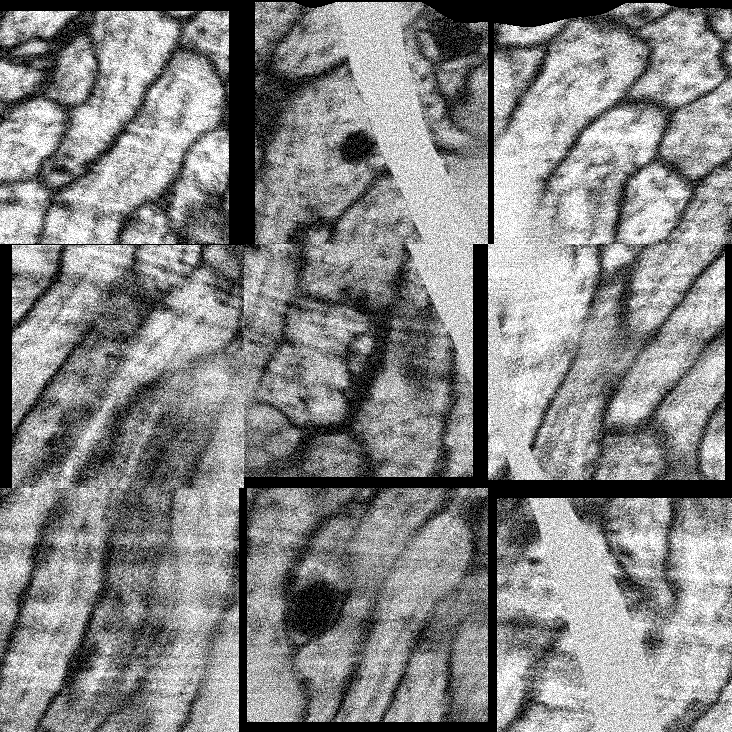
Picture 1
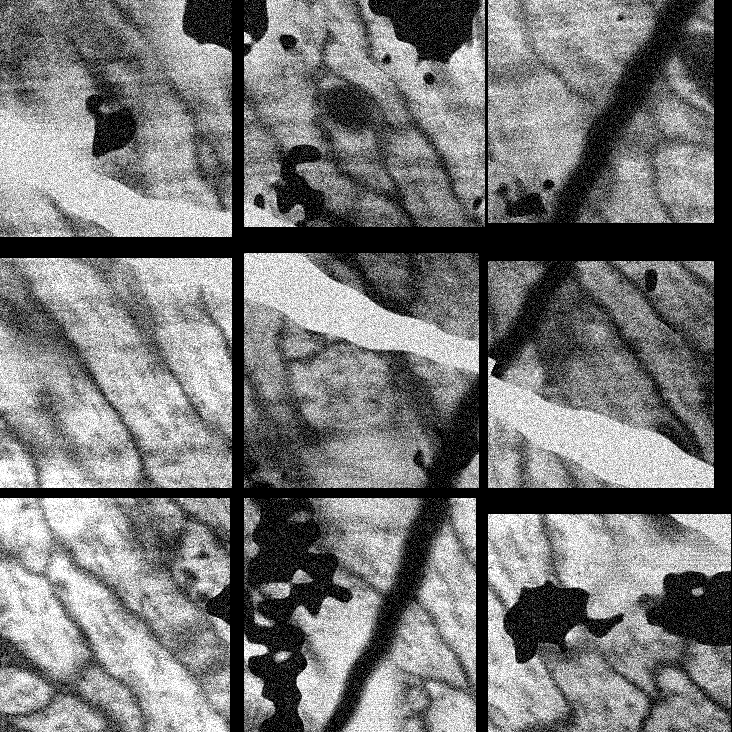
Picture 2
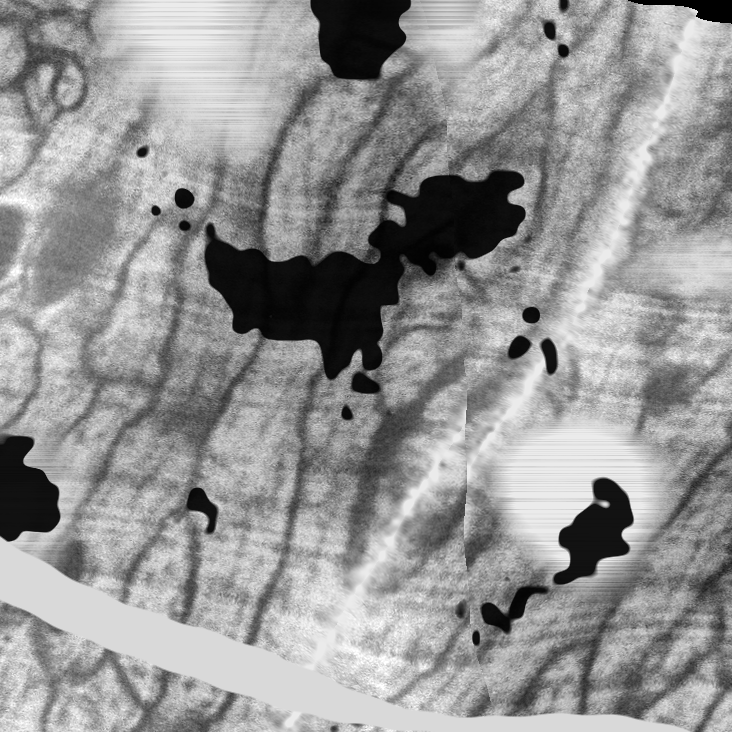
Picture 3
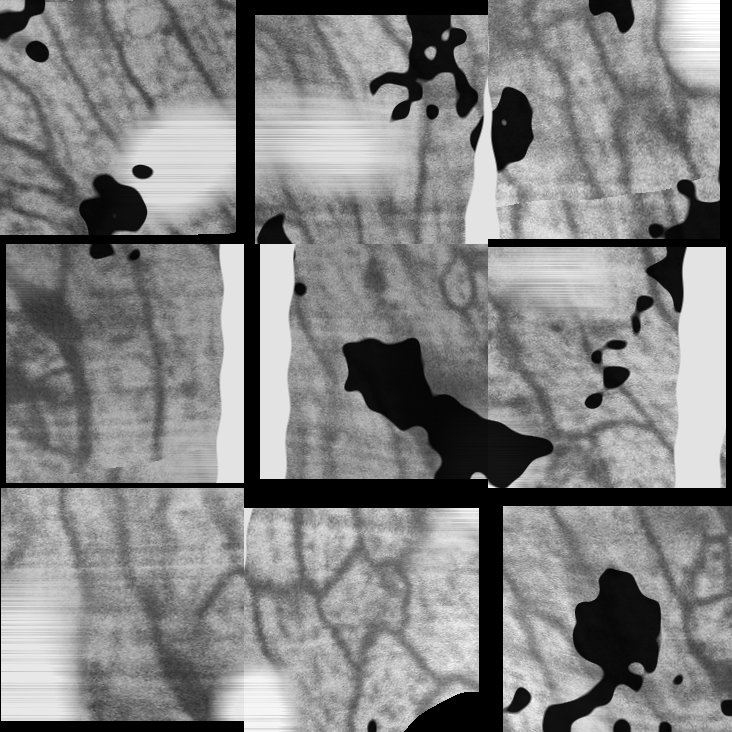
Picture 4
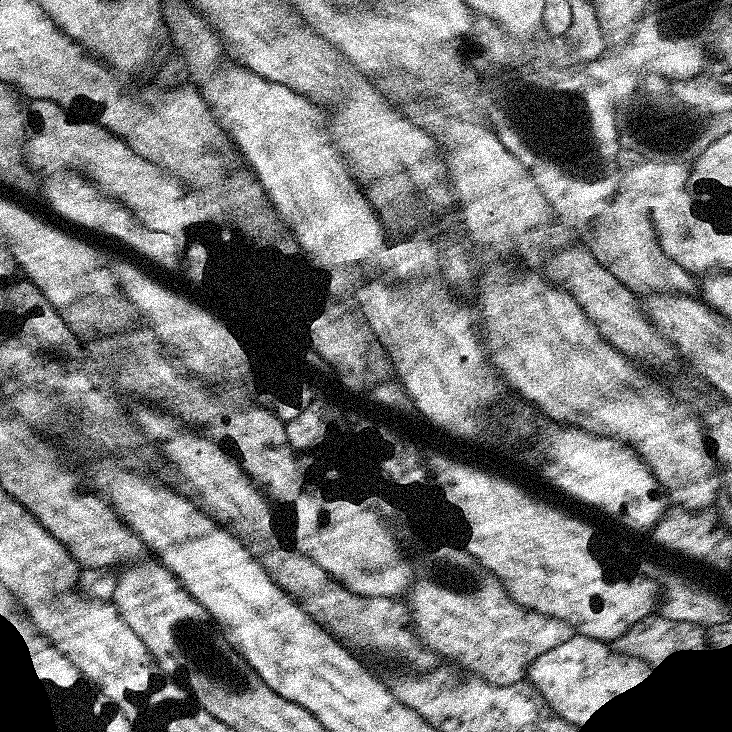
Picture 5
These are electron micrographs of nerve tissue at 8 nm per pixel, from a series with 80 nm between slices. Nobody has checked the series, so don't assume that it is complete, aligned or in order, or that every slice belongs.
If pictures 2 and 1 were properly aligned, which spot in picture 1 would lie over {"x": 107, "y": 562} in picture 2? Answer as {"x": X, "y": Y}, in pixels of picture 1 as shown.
{"x": 94, "y": 199}

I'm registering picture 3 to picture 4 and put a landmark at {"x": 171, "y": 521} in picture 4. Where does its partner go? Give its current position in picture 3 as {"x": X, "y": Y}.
{"x": 529, "y": 230}

